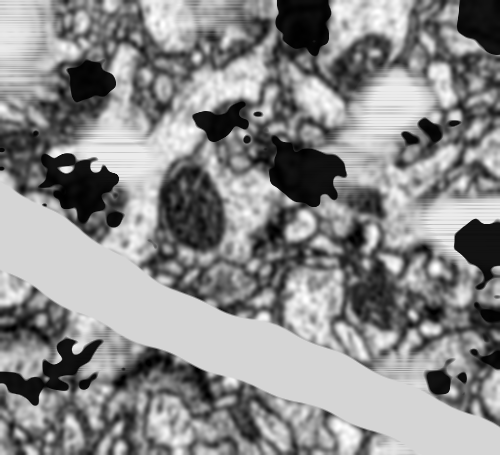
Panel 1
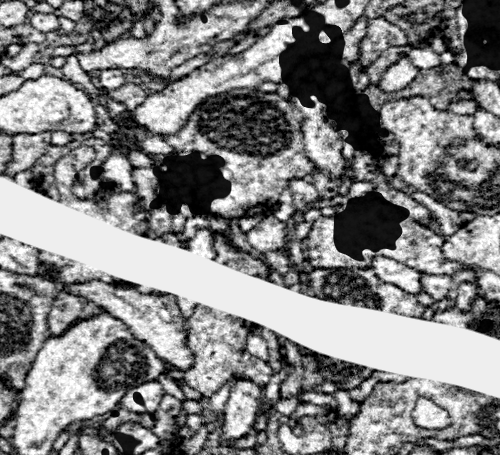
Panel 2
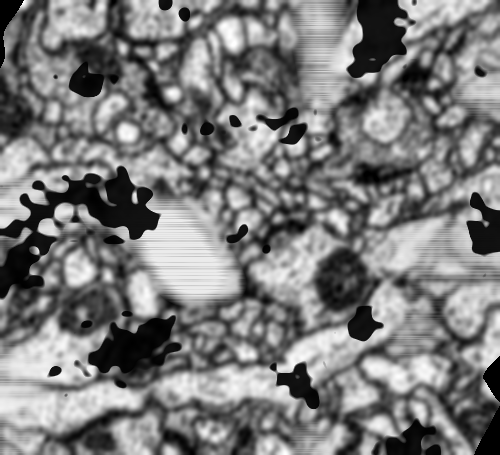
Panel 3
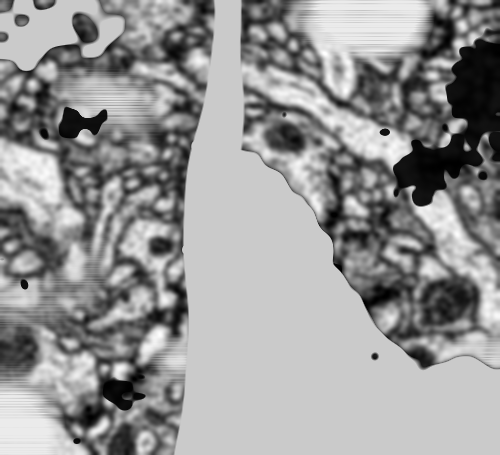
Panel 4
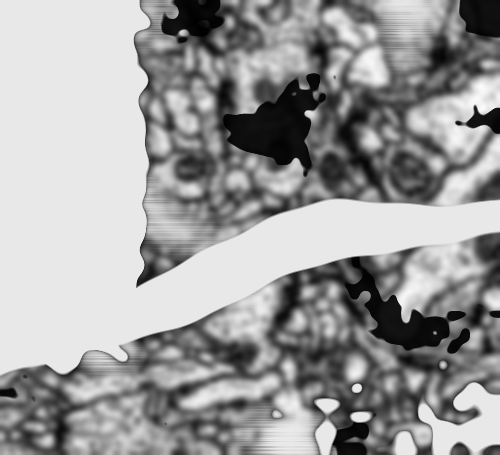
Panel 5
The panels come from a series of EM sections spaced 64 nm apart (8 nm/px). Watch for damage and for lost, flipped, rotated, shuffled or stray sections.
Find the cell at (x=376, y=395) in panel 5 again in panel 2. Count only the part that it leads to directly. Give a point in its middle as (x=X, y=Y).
(x=130, y=95)

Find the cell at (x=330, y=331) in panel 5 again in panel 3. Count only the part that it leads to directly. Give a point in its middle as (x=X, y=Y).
(x=273, y=336)

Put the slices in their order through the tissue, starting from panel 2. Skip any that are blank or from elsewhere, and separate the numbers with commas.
2, 1, 3, 4, 5

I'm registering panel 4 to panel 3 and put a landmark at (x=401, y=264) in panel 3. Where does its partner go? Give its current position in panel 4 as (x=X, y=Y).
(x=246, y=60)

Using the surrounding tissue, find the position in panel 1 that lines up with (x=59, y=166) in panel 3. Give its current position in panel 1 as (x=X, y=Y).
(x=462, y=165)

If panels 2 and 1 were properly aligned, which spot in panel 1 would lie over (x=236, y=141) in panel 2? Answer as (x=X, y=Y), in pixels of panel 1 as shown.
(x=208, y=199)

